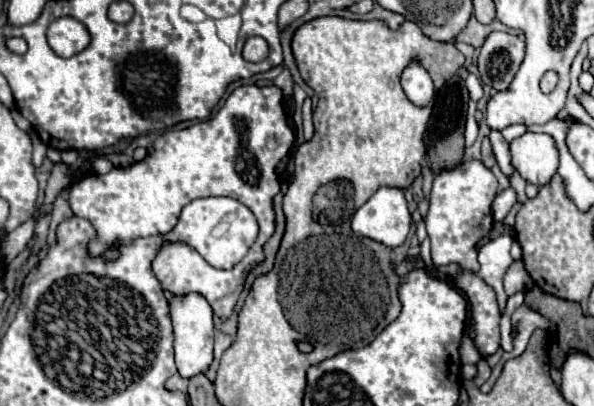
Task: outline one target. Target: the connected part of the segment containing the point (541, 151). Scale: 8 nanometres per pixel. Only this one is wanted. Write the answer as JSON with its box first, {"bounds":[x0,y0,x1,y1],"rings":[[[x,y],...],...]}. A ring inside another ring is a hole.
{"bounds":[510,133,558,187],"rings":[[[524,133],[510,143],[510,153],[514,169],[538,187],[550,183],[558,171],[558,151],[548,135]]]}

